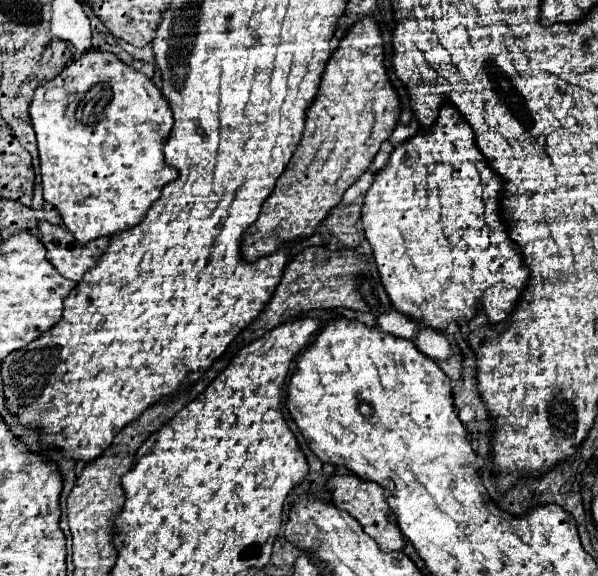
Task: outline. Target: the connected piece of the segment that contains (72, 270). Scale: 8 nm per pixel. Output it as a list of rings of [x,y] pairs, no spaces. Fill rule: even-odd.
[[[39,222],[39,240],[43,242],[47,260],[55,266],[55,270],[73,282],[79,282],[83,272],[93,268],[109,244],[109,238],[105,236],[79,244],[65,226],[55,226],[49,222]]]

